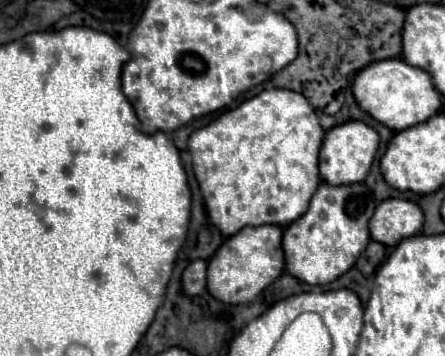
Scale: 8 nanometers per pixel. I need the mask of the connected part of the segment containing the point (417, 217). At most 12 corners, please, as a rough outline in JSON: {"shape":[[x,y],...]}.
{"shape":[[390,198],[378,204],[370,236],[384,246],[418,234],[418,204]]}

